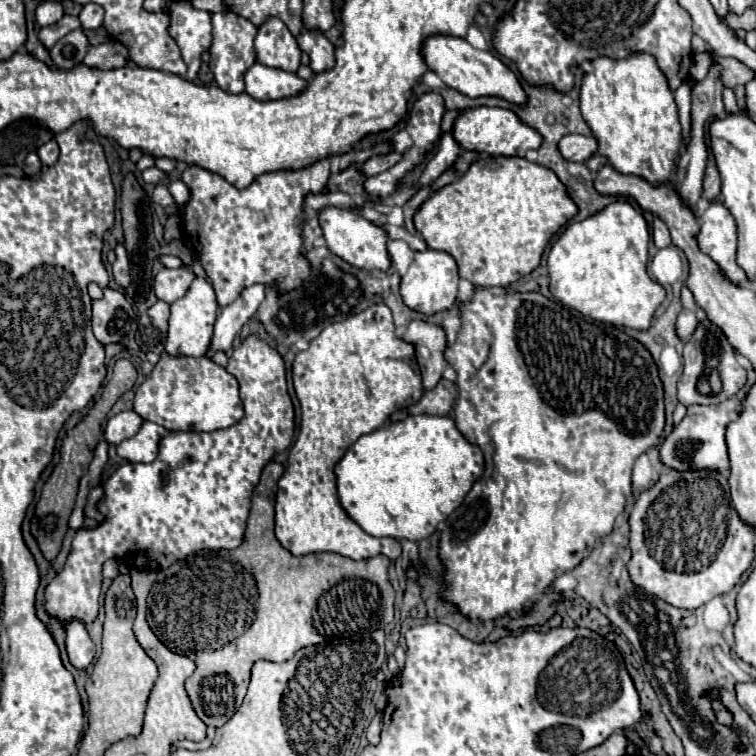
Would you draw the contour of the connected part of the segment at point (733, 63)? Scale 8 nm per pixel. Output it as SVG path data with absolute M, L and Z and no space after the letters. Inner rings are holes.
M721 58L721 66L725 84L747 84L753 80L753 72L749 72L749 68L745 68L745 64L741 64L739 60Z

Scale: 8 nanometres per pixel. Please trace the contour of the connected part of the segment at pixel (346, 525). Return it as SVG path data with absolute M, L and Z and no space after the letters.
M375 304L363 310L361 314L353 314L341 322L329 324L315 340L311 340L309 348L295 356L293 386L301 402L301 428L289 452L289 466L277 484L277 540L293 556L305 556L311 552L337 552L353 560L373 558L381 554L381 540L363 532L361 526L347 516L337 496L333 470L341 456L351 448L351 444L359 436L381 428L393 412L409 408L421 398L423 384L415 358L415 348L413 344L395 336L391 310L385 304Z

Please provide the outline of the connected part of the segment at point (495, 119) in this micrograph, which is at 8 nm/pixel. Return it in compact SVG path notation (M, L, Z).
M489 106L469 108L463 114L459 114L459 118L453 124L453 136L463 150L473 150L479 154L487 152L491 156L525 156L527 150L537 150L543 142L543 136L535 128L521 122L515 112Z

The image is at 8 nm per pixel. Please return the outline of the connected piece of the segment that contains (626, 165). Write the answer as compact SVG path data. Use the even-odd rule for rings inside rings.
M633 54L625 60L611 60L603 56L593 60L591 64L595 70L591 74L585 74L581 86L581 114L589 124L593 136L597 138L597 152L605 156L609 164L621 174L639 176L653 186L669 184L671 176L675 174L675 160L679 156L683 136L673 94L663 72L657 68L657 62L651 54Z

